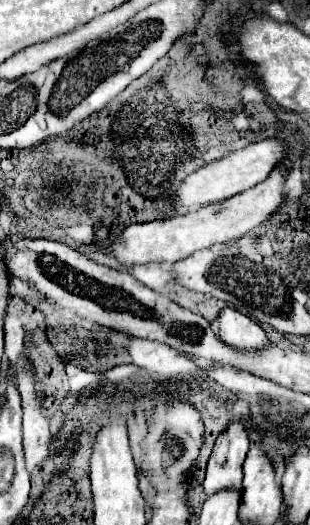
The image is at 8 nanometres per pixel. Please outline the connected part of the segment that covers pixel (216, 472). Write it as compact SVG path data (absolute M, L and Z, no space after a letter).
M233 423L221 433L215 441L213 453L207 463L207 477L205 477L205 493L213 495L225 489L241 491L243 479L243 461L249 449L247 431L241 423Z

